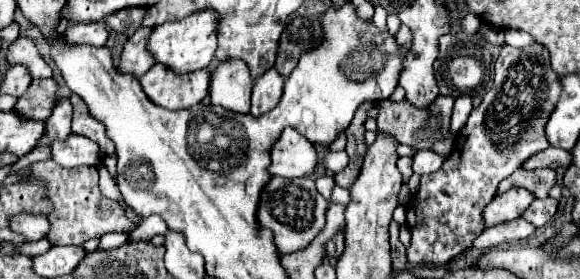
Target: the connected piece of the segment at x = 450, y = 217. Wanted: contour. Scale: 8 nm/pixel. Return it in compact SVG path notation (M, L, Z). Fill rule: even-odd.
M506 45L500 51L500 57L494 65L494 81L492 89L484 95L480 107L472 109L466 125L456 135L456 147L440 167L440 171L424 175L420 181L420 191L414 195L406 223L412 231L412 243L406 249L408 261L418 263L448 263L462 251L466 251L474 239L484 231L482 211L494 199L498 183L512 175L530 155L546 149L550 143L546 141L544 127L550 111L554 109L560 95L560 77L550 67L550 53L544 45L532 45L524 49L514 49Z

